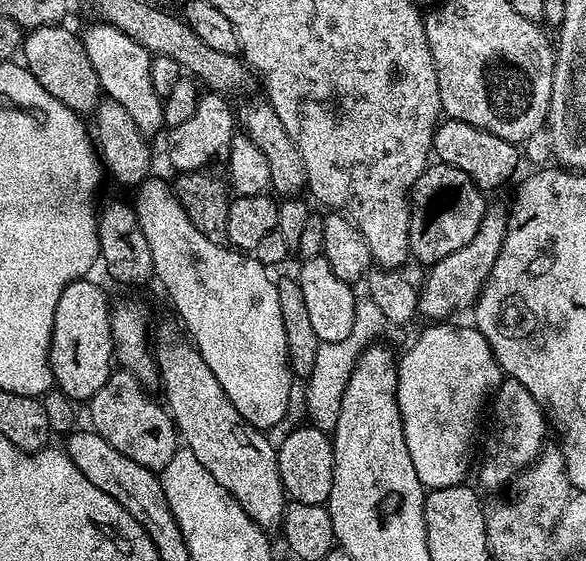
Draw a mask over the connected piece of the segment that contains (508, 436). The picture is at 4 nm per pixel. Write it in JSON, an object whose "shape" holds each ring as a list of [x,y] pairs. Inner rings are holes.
{"shape":[[[504,377],[495,389],[490,410],[491,427],[483,442],[483,459],[480,462],[478,459],[477,470],[479,466],[479,482],[485,489],[499,490],[502,486],[510,487],[528,466],[535,463],[548,441],[549,419],[537,400],[533,400],[533,392],[529,392],[525,384],[508,377]]]}

